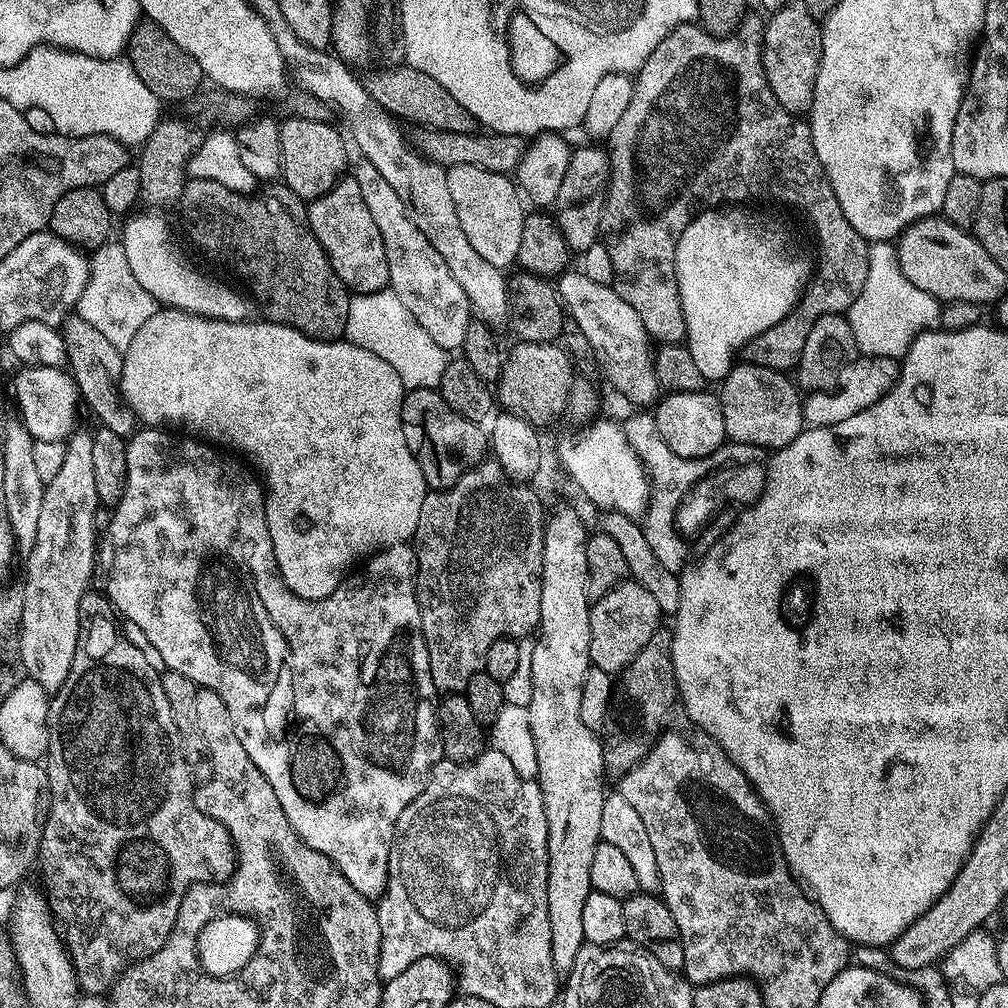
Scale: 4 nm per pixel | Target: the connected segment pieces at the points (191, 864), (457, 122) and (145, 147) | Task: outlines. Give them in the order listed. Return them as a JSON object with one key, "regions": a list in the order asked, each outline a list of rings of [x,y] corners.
{"regions":[[[[89,590],[82,594],[78,602],[78,618],[80,633],[78,646],[74,654],[74,662],[70,666],[70,674],[66,674],[66,682],[59,688],[48,702],[48,750],[46,767],[48,769],[48,820],[44,823],[44,833],[40,843],[39,859],[44,860],[44,876],[48,882],[47,893],[50,895],[50,906],[62,925],[62,936],[66,941],[68,954],[72,958],[72,967],[76,969],[76,983],[84,994],[107,993],[116,981],[116,977],[129,964],[154,954],[163,947],[176,925],[178,910],[182,906],[188,889],[194,884],[222,884],[236,872],[236,847],[222,822],[202,814],[198,810],[194,795],[192,772],[186,766],[184,751],[180,745],[180,731],[174,722],[174,713],[170,711],[170,702],[166,698],[166,690],[162,690],[161,673],[150,664],[144,650],[130,642],[125,636],[121,621],[112,621],[112,636],[108,644],[102,644],[100,652],[100,599],[105,593],[100,590]]],[[[407,66],[387,68],[375,73],[376,76],[367,85],[368,93],[378,102],[378,106],[390,116],[409,120],[409,125],[438,130],[450,130],[454,134],[466,134],[477,131],[478,125],[472,115],[463,108],[458,98],[454,98],[430,74],[422,74],[422,70],[414,70]]],[[[168,118],[161,119],[157,124],[156,129],[148,135],[147,140],[144,141],[142,147],[139,149],[140,161],[138,167],[142,174],[142,190],[140,191],[141,201],[146,205],[149,204],[149,209],[156,210],[159,204],[175,205],[180,199],[184,185],[188,183],[190,175],[188,173],[188,163],[191,162],[192,156],[202,146],[205,133],[200,133],[198,129],[191,128],[184,120],[168,120]]]]}

